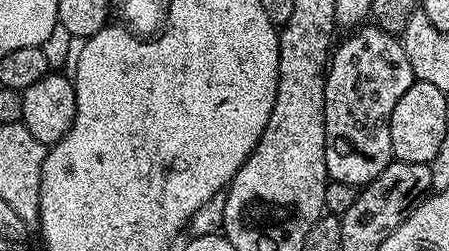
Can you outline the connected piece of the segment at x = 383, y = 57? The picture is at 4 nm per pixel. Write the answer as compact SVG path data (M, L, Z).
M360 25L344 35L347 36L338 40L327 64L325 169L330 182L362 189L369 181L373 181L373 177L377 177L377 173L381 173L381 169L385 169L393 161L389 141L389 117L393 117L393 105L401 101L405 89L409 89L409 85L413 85L416 78L409 66L409 57L405 57L402 42L388 31L374 25Z

